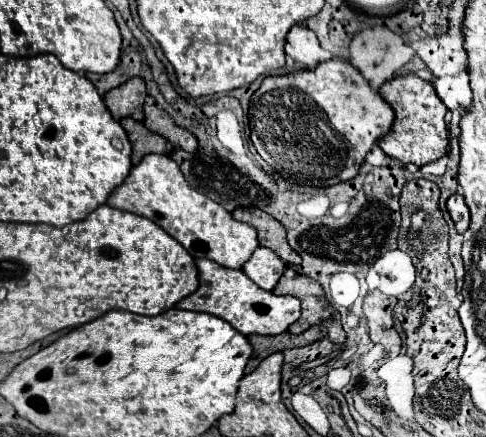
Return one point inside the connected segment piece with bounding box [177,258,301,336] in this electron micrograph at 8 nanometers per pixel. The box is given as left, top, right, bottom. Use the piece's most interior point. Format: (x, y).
(228, 294)

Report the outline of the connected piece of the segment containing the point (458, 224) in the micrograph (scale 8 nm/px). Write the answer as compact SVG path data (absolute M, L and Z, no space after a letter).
M455 194L447 200L447 210L451 214L451 220L455 222L455 230L459 234L463 234L465 230L469 230L469 208L463 200L461 194Z

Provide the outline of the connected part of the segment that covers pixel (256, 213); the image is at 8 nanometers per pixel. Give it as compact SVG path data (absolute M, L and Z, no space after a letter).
M237 208L233 212L235 220L251 224L259 232L259 244L273 250L279 258L283 258L287 264L301 264L301 258L291 250L285 238L285 228L281 222L277 222L273 216L259 208Z

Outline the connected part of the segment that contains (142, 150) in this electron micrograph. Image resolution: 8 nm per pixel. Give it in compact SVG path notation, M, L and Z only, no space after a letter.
M123 118L121 124L123 124L123 128L127 130L129 140L131 140L131 144L133 144L133 164L135 164L135 166L137 166L137 164L143 160L143 156L147 156L147 154L167 154L167 152L165 152L165 150L169 150L169 148L167 148L167 140L165 140L163 136L155 134L155 132L149 132L143 122L137 122L137 120L133 120L133 118Z

